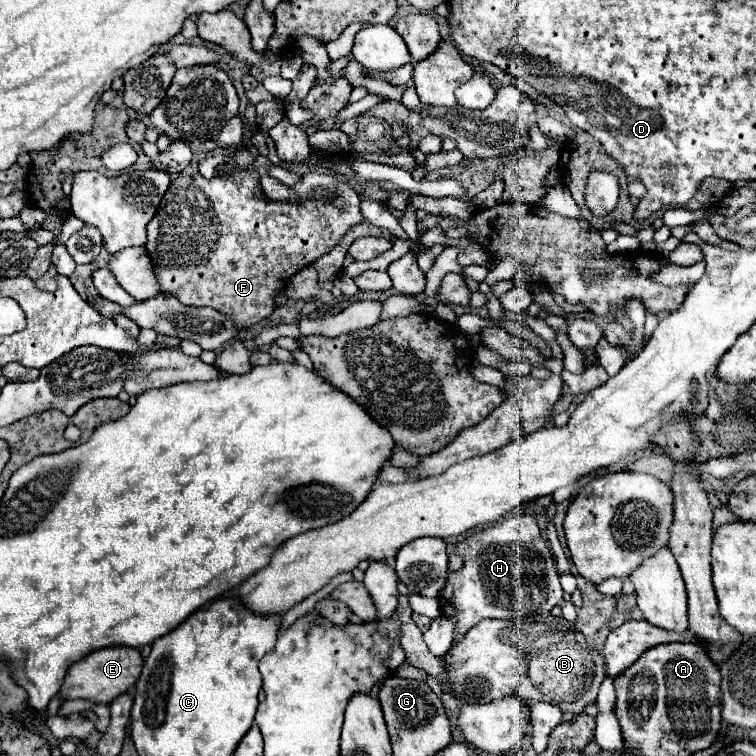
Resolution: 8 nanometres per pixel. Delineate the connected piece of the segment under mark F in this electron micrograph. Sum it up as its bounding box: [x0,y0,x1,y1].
[146,171,364,327]

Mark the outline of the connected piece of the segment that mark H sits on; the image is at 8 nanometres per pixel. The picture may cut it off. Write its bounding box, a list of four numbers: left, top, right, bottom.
[440,515,562,643]

